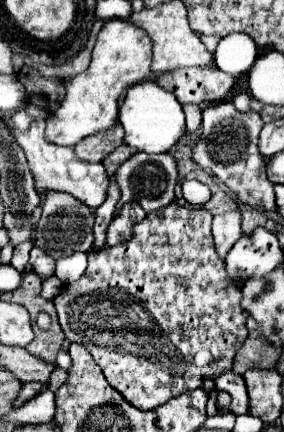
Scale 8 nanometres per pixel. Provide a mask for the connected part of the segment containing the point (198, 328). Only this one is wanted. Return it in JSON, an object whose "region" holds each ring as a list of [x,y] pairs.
{"region":[[[172,202],[136,224],[130,242],[90,252],[82,278],[64,284],[54,298],[58,322],[66,338],[84,344],[102,368],[108,384],[140,410],[152,410],[174,396],[202,388],[206,378],[214,380],[228,372],[248,336],[248,314],[240,308],[240,288],[228,276],[220,256],[216,256],[210,222],[212,214],[208,210]]]}

